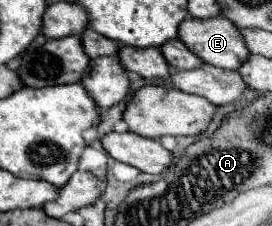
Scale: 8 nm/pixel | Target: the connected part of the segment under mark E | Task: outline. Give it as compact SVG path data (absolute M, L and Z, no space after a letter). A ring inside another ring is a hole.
M223 16L209 20L187 18L179 26L179 38L205 64L225 70L237 70L249 56L243 40L239 40L239 28L235 28L235 24Z

